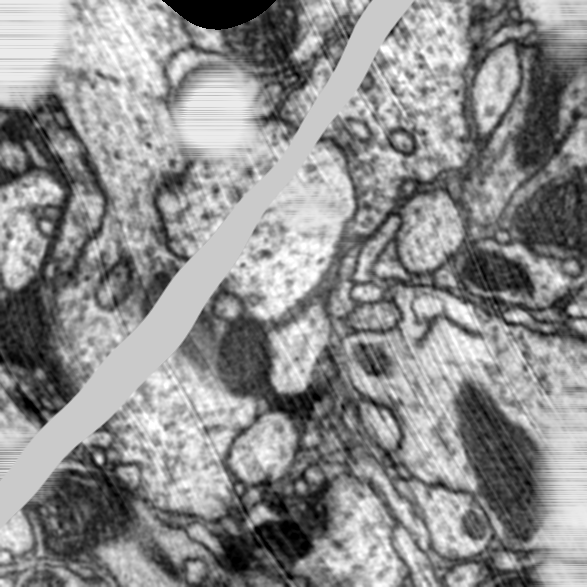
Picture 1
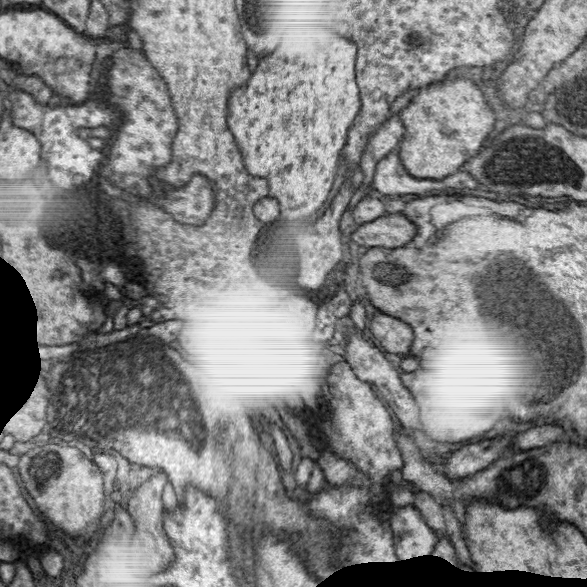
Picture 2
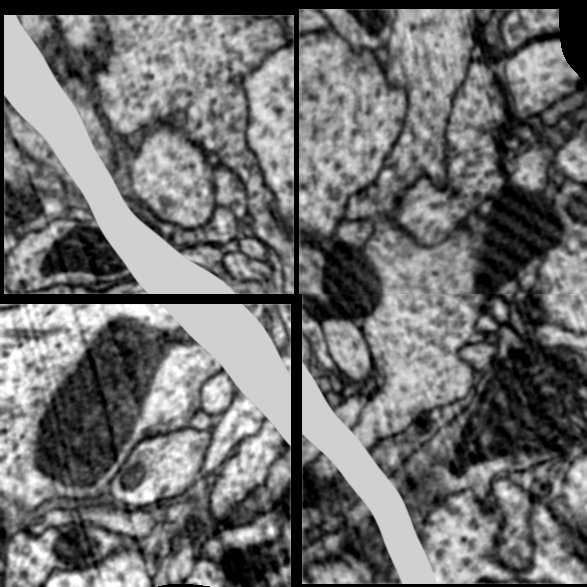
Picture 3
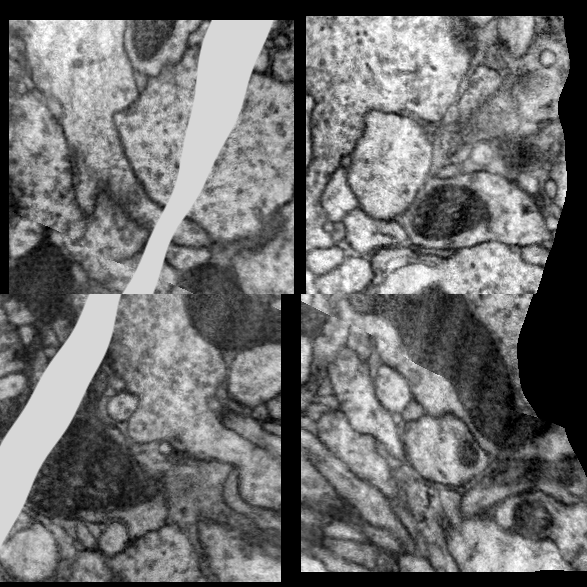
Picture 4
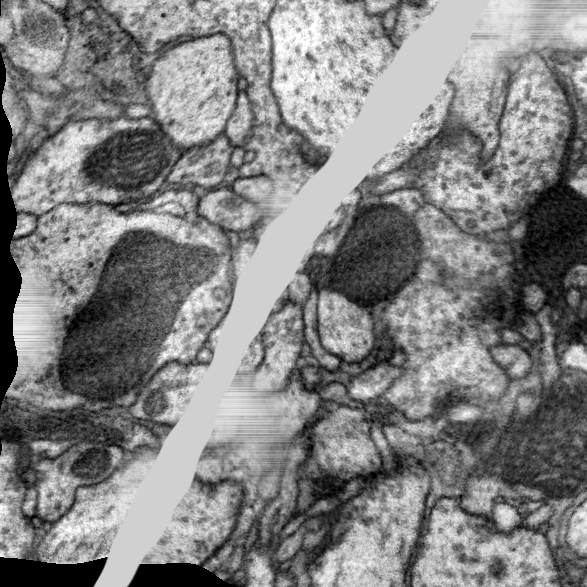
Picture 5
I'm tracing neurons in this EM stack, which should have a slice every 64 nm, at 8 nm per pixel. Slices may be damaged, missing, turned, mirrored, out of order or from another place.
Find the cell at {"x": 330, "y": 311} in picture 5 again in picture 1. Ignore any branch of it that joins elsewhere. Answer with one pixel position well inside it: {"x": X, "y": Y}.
{"x": 263, "y": 453}

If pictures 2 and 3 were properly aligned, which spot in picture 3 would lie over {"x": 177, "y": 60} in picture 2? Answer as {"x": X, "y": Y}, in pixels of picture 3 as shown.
{"x": 446, "y": 71}

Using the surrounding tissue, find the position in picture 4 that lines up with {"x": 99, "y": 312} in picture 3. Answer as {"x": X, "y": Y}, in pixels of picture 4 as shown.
{"x": 448, "y": 285}

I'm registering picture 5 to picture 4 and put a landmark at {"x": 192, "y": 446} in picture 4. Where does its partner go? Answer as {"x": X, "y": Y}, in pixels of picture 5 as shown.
{"x": 423, "y": 414}

